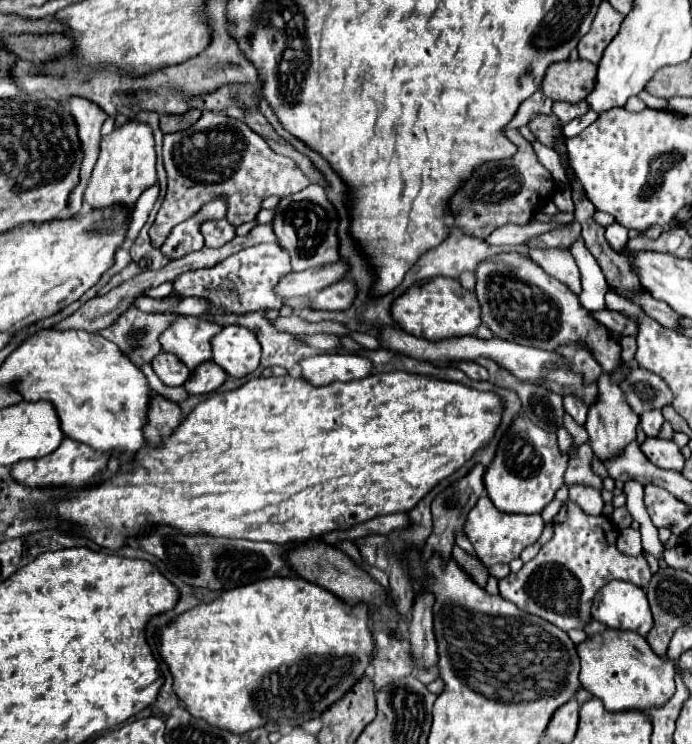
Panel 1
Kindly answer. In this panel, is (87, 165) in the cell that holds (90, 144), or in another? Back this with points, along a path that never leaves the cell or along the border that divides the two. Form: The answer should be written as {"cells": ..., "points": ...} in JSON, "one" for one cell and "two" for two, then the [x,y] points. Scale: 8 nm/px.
{"cells":"one","points":[[90,155]]}

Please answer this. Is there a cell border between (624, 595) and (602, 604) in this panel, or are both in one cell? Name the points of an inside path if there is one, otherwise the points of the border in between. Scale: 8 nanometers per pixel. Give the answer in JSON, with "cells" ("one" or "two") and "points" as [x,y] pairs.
{"cells":"one","points":[[613,606]]}

